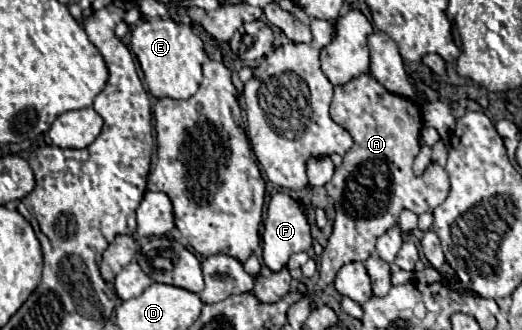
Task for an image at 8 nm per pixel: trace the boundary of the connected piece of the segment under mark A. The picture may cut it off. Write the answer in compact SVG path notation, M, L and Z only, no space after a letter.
M365 72L347 84L335 86L331 118L353 136L355 144L345 154L343 166L325 184L327 194L335 200L337 218L321 254L319 290L333 282L343 264L365 262L375 250L377 236L397 224L405 208L415 214L433 212L449 194L449 176L439 164L429 164L419 178L413 176L411 166L419 154L419 134L423 128L423 112L417 102L389 92Z

